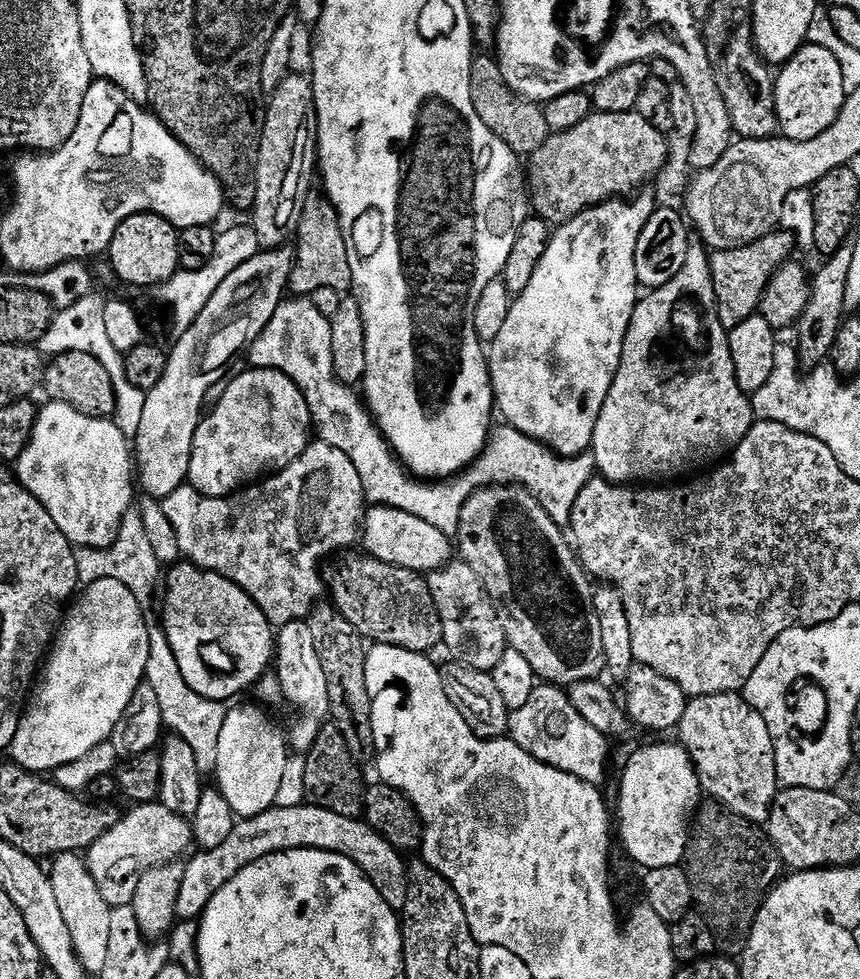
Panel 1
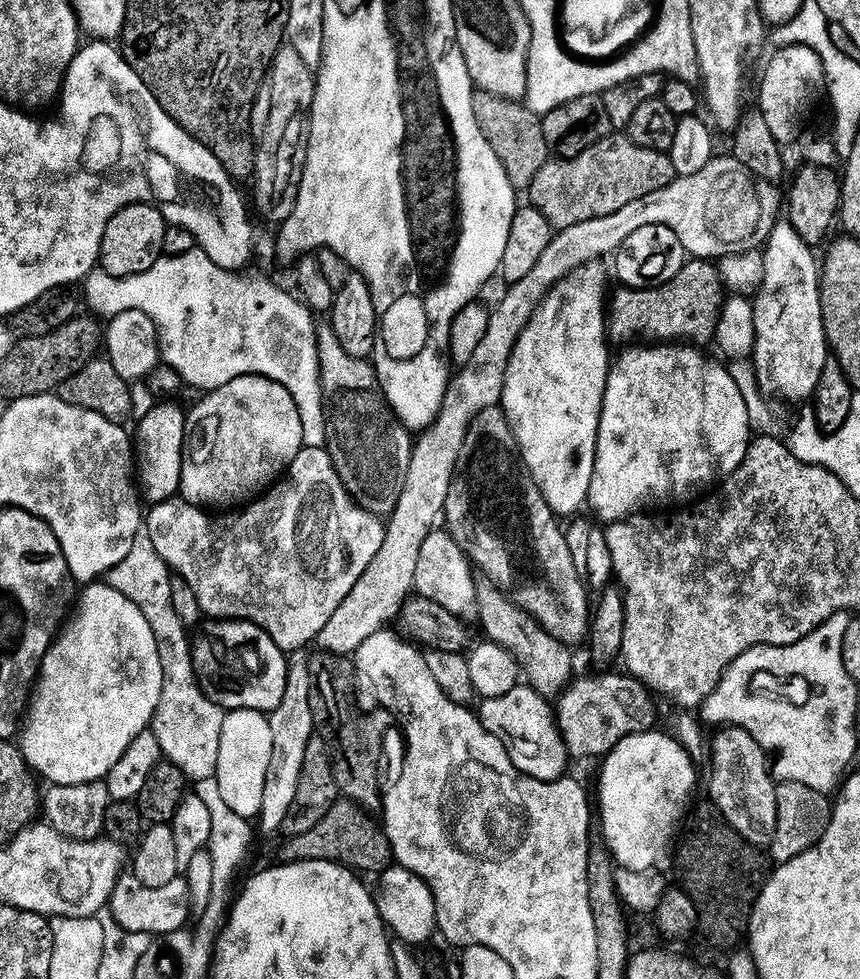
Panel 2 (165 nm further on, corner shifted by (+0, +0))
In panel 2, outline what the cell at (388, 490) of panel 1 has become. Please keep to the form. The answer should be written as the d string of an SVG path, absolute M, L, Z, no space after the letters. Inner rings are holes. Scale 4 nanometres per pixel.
M197 250L194 252L187 252L186 254L182 254L181 256L164 256L163 258L159 259L154 266L146 270L145 273L134 274L130 277L111 277L110 274L106 272L106 270L98 266L97 268L95 268L95 270L93 270L92 273L90 273L90 275L88 275L87 280L83 281L82 289L84 288L86 292L86 296L88 298L88 308L90 311L93 312L89 313L91 313L93 317L101 318L100 316L104 316L103 319L105 321L109 321L114 319L114 317L118 314L126 314L126 310L142 310L145 314L147 314L147 316L152 319L152 321L154 322L154 326L158 330L158 338L160 339L160 355L162 357L163 363L170 365L171 368L175 370L178 375L180 375L181 381L183 381L183 383L187 385L187 387L189 384L190 387L197 388L197 390L200 391L200 394L207 394L209 392L213 392L214 390L218 390L222 386L226 386L230 382L234 382L235 380L237 380L238 378L242 378L243 376L264 376L267 380L273 380L274 382L278 382L282 386L286 386L286 390L290 390L290 394L298 402L298 412L302 414L302 434L304 435L305 445L310 448L323 448L328 443L328 418L324 411L324 390L322 388L322 382L320 381L320 337L318 335L318 323L316 324L317 317L314 315L312 309L310 309L307 304L305 304L303 299L297 298L295 296L295 300L295 298L292 297L290 293L283 292L283 290L280 288L272 288L272 284L268 280L258 281L256 284L256 289L254 289L253 292L248 292L251 290L252 284L250 281L247 280L246 277L240 275L244 274L237 274L235 271L218 267L218 265L214 263L213 260L210 259L203 250ZM236 292L244 293L242 293L241 296L238 297L236 300Z

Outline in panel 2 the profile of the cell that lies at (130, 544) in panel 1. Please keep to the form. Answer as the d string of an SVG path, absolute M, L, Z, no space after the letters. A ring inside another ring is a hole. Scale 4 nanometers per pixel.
M141 530L134 538L134 546L114 570L110 570L106 582L111 588L121 592L150 622L154 638L158 642L158 658L162 658L162 698L158 702L156 717L150 729L157 736L158 745L163 752L163 759L171 760L178 770L182 770L185 781L195 782L215 776L218 770L218 746L222 746L222 726L225 709L219 708L200 688L196 676L196 667L192 657L193 641L188 640L189 629L178 618L174 610L172 582L174 572L154 550L154 542L147 530Z

